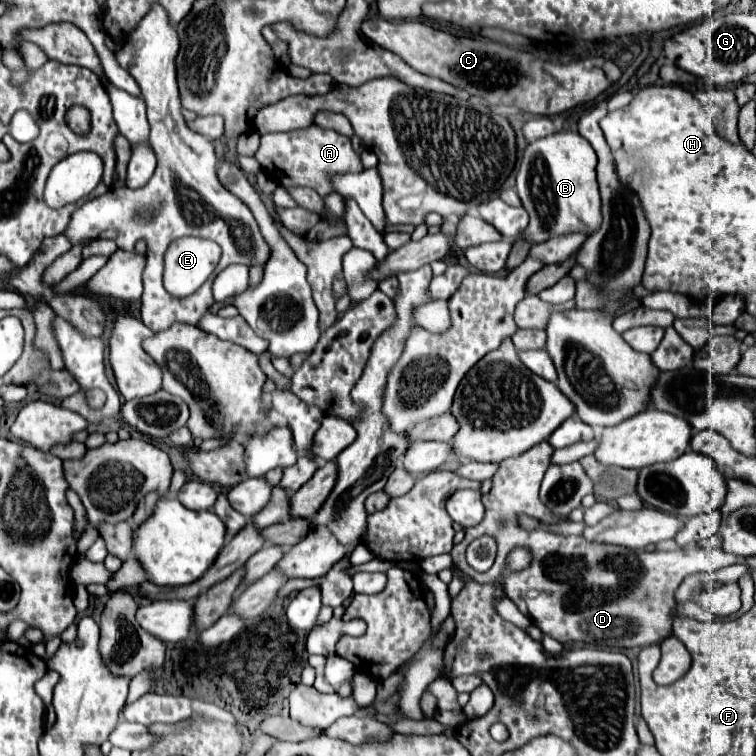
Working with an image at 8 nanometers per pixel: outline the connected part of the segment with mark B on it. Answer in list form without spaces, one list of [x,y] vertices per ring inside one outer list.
[[[557,131],[549,137],[529,143],[523,151],[517,173],[517,193],[531,217],[527,233],[521,237],[531,237],[531,241],[541,243],[547,237],[571,231],[583,231],[589,235],[599,229],[601,197],[595,167],[597,155],[589,141],[585,141],[579,133]]]

